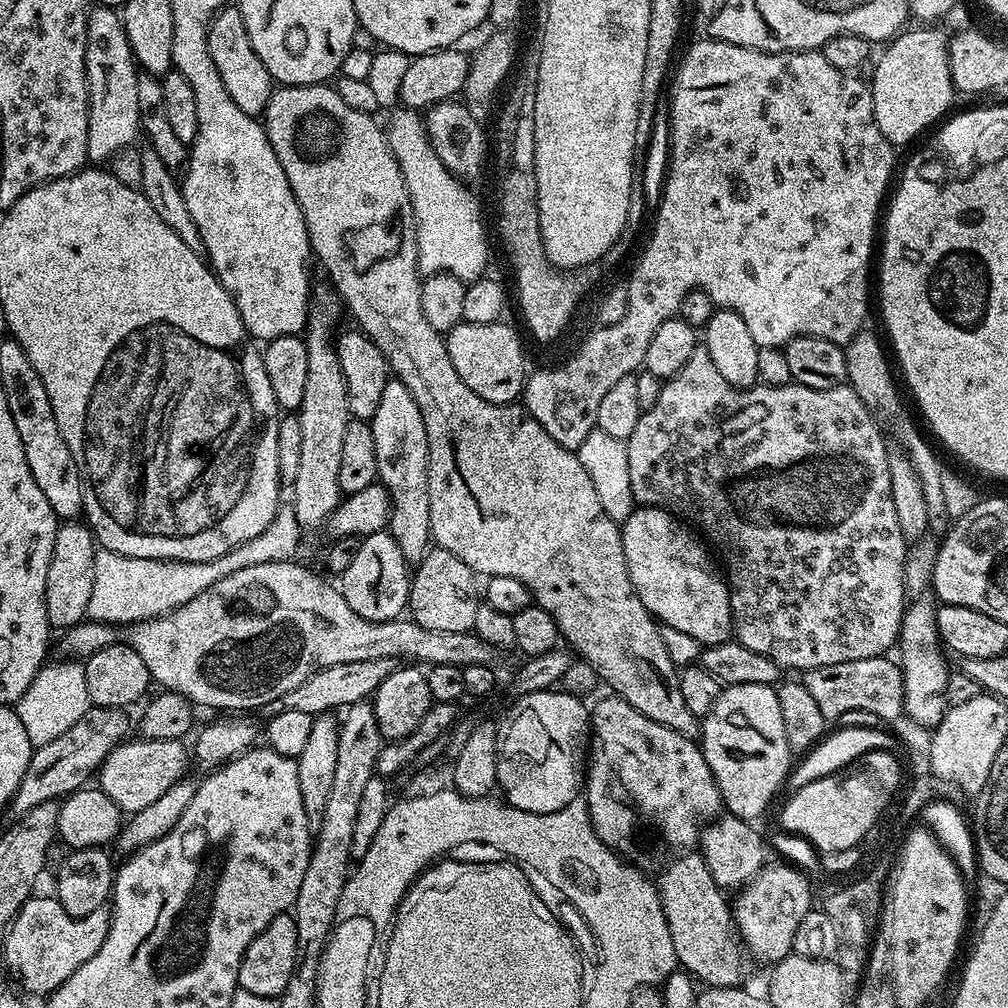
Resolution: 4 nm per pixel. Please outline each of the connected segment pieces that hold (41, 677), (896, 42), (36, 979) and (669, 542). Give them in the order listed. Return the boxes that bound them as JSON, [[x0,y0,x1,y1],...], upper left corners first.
[[14,658,92,749],[870,26,958,146],[2,895,112,998],[620,506,733,646]]

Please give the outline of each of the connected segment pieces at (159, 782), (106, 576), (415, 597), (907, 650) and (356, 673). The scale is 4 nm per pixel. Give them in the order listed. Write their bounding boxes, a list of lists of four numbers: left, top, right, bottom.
[[98,738,190,814],[87,503,302,626],[407,547,482,631],[898,595,950,726],[262,658,402,717]]

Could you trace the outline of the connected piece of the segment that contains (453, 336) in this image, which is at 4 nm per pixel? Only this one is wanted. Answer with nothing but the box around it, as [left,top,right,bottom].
[447,322,526,404]

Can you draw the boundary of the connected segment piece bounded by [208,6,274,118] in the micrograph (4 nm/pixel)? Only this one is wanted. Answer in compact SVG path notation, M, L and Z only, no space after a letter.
M225 6L213 16L208 23L208 49L210 59L238 110L242 110L242 114L263 117L274 91L274 81L266 66L262 66L262 58L254 54L254 46L250 46L250 34L246 34L246 22L242 22L239 7Z

